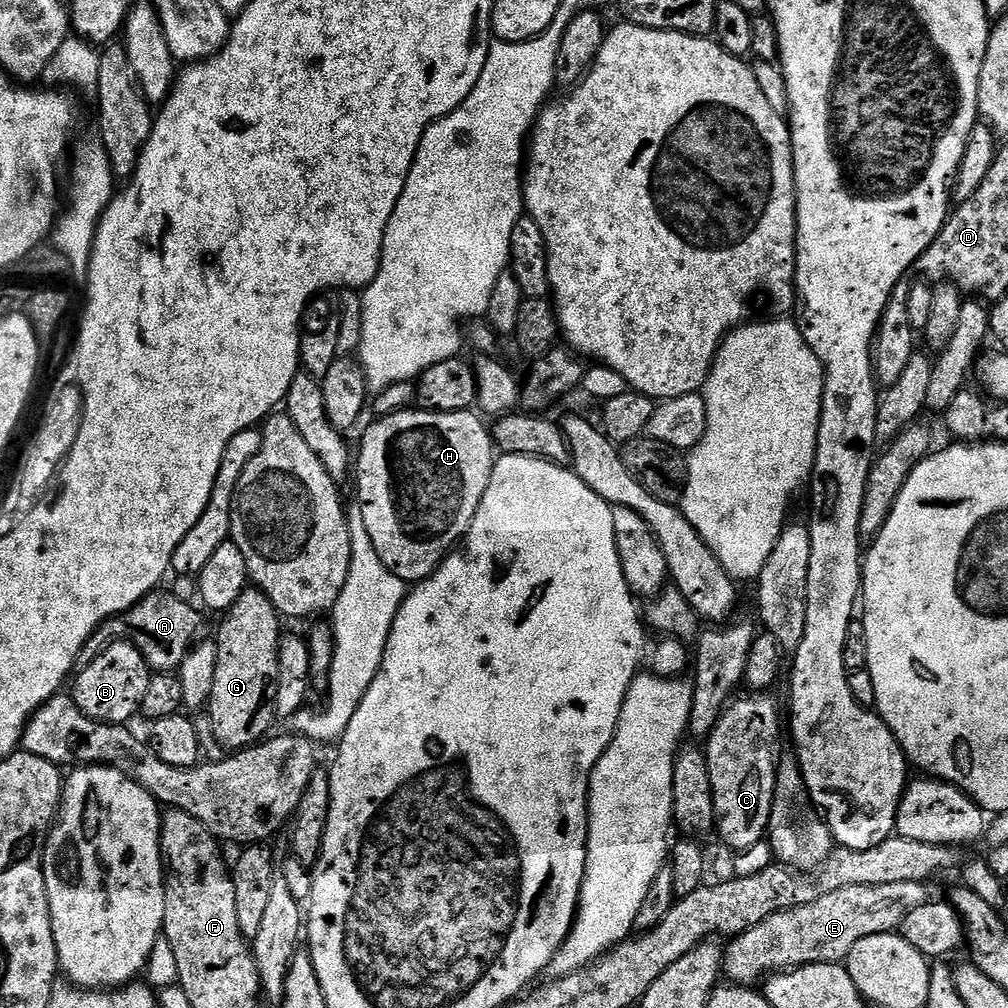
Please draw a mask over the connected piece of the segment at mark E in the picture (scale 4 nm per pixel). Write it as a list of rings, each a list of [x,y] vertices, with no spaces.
[[[896,882],[887,886],[850,886],[836,891],[823,893],[812,903],[803,908],[791,908],[786,912],[779,912],[766,918],[750,930],[733,936],[727,941],[724,950],[724,965],[722,972],[733,985],[752,986],[763,981],[769,974],[779,974],[794,968],[805,968],[807,964],[821,963],[829,958],[831,963],[843,963],[854,948],[856,942],[862,938],[872,937],[874,934],[893,932],[899,929],[909,914],[928,902],[927,887],[924,884],[912,882]]]

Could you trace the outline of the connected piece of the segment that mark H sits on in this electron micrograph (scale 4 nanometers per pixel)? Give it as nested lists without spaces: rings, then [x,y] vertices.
[[[412,411],[390,413],[369,426],[354,460],[354,480],[356,476],[362,522],[366,522],[378,558],[398,578],[415,586],[433,576],[444,557],[468,535],[470,522],[482,498],[488,494],[488,483],[494,478],[494,445],[489,425],[484,425],[485,421],[475,411]]]

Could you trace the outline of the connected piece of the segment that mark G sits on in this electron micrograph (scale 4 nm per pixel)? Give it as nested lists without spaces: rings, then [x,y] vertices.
[[[252,586],[241,594],[238,602],[234,602],[234,606],[228,609],[221,620],[224,621],[220,624],[220,633],[214,637],[218,650],[218,662],[214,670],[214,690],[206,705],[206,712],[212,715],[210,728],[215,735],[215,743],[230,748],[226,750],[243,750],[265,739],[273,731],[272,723],[277,723],[278,720],[273,701],[276,699],[282,617],[272,604],[271,598],[259,588]]]

